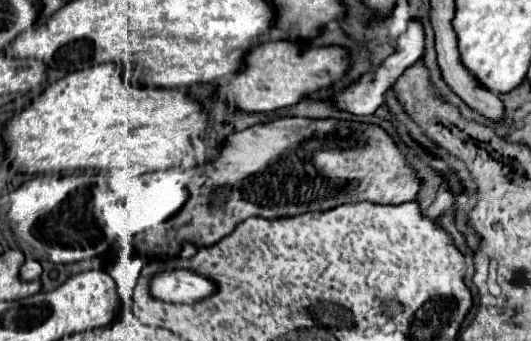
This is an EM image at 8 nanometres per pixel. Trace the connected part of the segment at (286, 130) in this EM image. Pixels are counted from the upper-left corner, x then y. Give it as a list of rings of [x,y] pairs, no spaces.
[[[278,118],[234,132],[220,154],[200,170],[188,184],[186,204],[166,222],[168,238],[154,238],[150,244],[158,248],[156,254],[176,256],[186,240],[212,246],[250,216],[296,216],[360,200],[402,204],[416,200],[420,188],[420,180],[382,128],[334,118]]]

